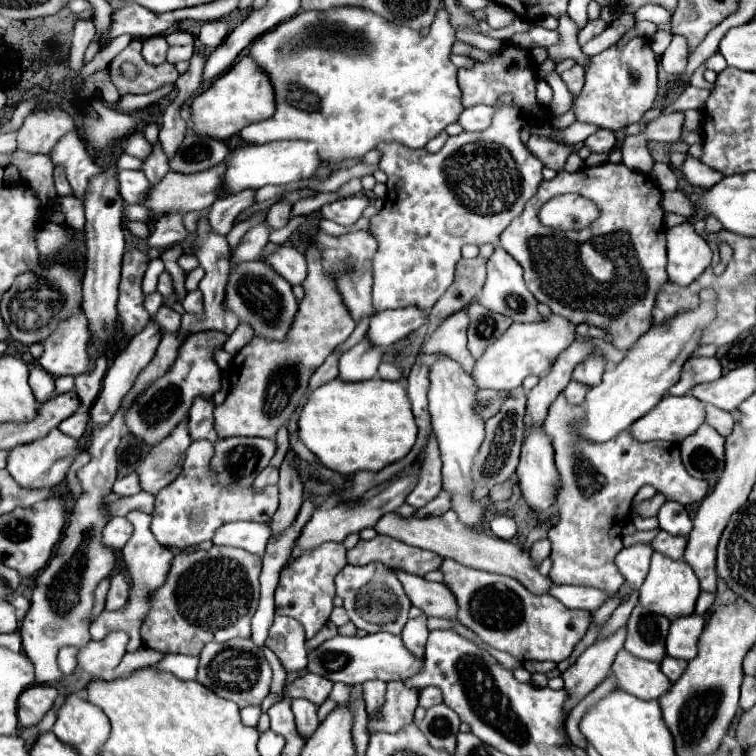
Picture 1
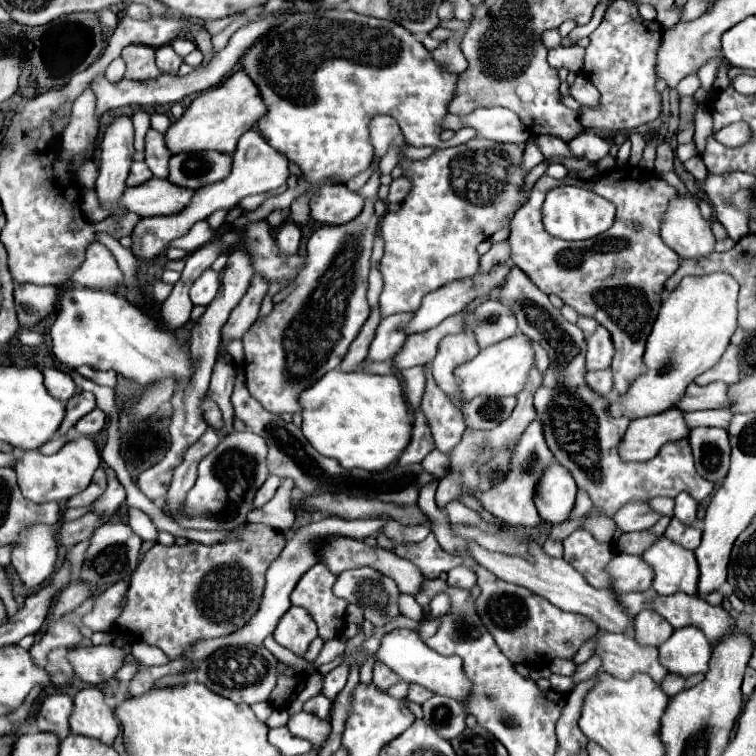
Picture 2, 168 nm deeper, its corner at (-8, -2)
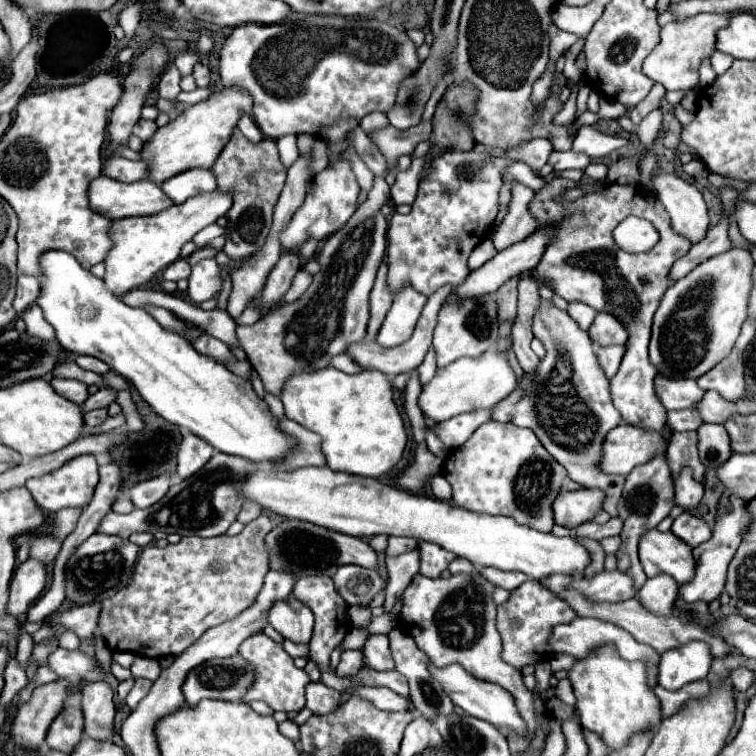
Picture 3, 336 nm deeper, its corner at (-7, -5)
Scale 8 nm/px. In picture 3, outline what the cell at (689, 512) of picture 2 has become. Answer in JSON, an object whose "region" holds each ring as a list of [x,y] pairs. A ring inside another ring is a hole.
{"region":[[[689,467],[681,469],[681,473],[675,477],[675,501],[683,509],[691,509],[699,505],[703,497],[703,483],[693,477],[693,471]]]}

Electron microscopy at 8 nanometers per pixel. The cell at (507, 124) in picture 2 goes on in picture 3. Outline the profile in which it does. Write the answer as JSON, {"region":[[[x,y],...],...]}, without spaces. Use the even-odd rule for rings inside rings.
{"region":[[[421,121],[413,129],[395,129],[387,125],[385,129],[377,129],[369,133],[369,139],[379,147],[385,155],[389,168],[395,167],[399,155],[411,155],[419,141],[427,141],[431,135],[431,121]]]}

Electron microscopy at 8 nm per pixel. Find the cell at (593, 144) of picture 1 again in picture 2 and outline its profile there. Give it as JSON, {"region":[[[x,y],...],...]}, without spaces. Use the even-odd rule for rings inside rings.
{"region":[[[584,132],[578,138],[570,140],[568,148],[578,158],[586,158],[586,160],[598,162],[598,160],[602,160],[610,152],[610,142],[604,140],[602,136],[594,134],[594,132]]]}

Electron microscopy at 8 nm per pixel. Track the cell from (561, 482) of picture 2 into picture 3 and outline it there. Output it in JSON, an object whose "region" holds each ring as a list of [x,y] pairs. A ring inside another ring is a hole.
{"region":[[[601,489],[561,491],[553,503],[555,523],[573,529],[585,521],[591,521],[599,511],[603,511],[603,501],[605,493]]]}

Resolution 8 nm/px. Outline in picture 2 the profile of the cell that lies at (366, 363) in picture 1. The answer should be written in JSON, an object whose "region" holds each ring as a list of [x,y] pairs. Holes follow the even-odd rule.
{"region":[[[406,312],[406,314],[394,314],[394,316],[388,316],[384,318],[378,328],[376,328],[376,336],[370,344],[370,350],[366,354],[366,364],[372,364],[372,362],[386,362],[386,360],[392,360],[398,350],[402,348],[404,340],[406,340],[406,334],[400,330],[408,320],[410,320],[412,312]]]}

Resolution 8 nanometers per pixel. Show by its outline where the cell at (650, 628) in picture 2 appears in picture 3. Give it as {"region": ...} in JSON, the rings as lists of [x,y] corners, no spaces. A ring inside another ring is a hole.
{"region":[[[659,573],[659,577],[647,579],[637,599],[651,613],[667,617],[673,613],[673,603],[677,599],[677,583],[673,583],[667,573]]]}

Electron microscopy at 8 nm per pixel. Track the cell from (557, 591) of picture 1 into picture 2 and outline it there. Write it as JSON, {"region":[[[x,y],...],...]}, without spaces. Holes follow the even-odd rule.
{"region":[[[614,590],[614,594],[618,594],[618,598],[622,598],[622,606],[626,606],[626,614],[636,616],[638,612],[642,612],[644,608],[656,610],[660,616],[664,616],[674,628],[682,628],[682,626],[696,626],[700,628],[708,640],[712,644],[716,644],[718,640],[722,640],[722,636],[726,632],[732,630],[732,618],[728,616],[728,612],[722,606],[710,606],[704,598],[700,596],[688,596],[684,592],[672,594],[672,596],[660,596],[654,594],[654,590],[646,590],[646,592],[632,592],[632,594],[620,594],[620,590]]]}

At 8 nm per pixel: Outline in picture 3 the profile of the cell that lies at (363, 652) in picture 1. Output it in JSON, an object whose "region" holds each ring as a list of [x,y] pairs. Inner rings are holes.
{"region":[[[429,663],[429,671],[443,685],[443,689],[451,697],[451,701],[455,705],[459,705],[467,715],[483,719],[483,721],[495,725],[501,733],[509,733],[509,731],[511,733],[525,733],[525,721],[521,721],[521,715],[517,715],[513,695],[509,695],[507,689],[501,689],[501,685],[481,681],[481,679],[469,675],[461,665],[447,665],[447,667],[439,669],[433,663]]]}

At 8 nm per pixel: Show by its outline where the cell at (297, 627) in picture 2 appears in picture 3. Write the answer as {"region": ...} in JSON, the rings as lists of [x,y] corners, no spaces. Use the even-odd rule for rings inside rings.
{"region":[[[289,595],[285,601],[275,601],[269,609],[267,621],[285,637],[295,643],[307,643],[313,631],[313,613],[307,605]]]}

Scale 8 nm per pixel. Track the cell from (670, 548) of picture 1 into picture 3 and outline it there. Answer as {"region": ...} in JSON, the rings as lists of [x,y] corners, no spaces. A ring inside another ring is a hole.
{"region":[[[687,511],[673,521],[671,531],[673,531],[679,539],[683,539],[687,545],[691,545],[691,547],[701,545],[701,543],[705,543],[705,541],[711,537],[709,525],[707,525],[701,517],[695,517],[695,515],[687,513]]]}

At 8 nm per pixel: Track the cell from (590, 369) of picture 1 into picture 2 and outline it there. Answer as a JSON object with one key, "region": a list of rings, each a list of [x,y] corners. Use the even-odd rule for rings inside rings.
{"region":[[[598,326],[598,330],[586,342],[588,342],[588,354],[586,354],[588,372],[610,368],[612,356],[614,356],[610,332],[604,326]]]}

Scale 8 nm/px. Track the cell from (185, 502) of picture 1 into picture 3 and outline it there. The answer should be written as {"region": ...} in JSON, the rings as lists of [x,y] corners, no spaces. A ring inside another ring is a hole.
{"region":[[[185,433],[177,455],[177,461],[179,461],[177,475],[179,477],[195,475],[211,457],[213,457],[213,447],[207,441],[203,441],[193,433]]]}

